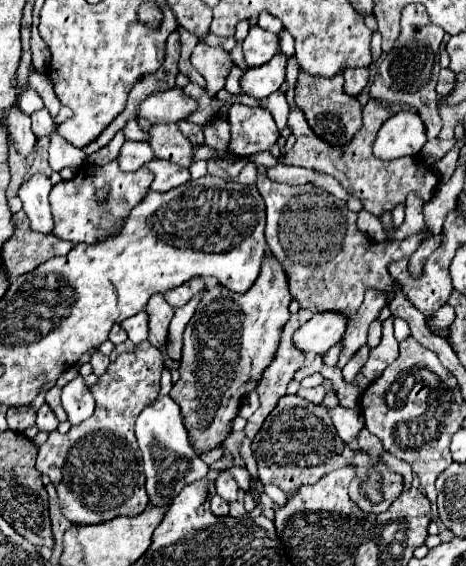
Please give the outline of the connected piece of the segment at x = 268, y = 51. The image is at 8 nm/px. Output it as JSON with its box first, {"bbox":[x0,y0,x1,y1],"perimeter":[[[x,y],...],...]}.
{"bbox":[243,26,279,68],"perimeter":[[[259,26],[249,28],[249,36],[243,42],[243,52],[245,52],[245,60],[251,68],[267,64],[267,60],[271,60],[277,54],[277,50],[279,50],[277,34],[267,32]]]}

